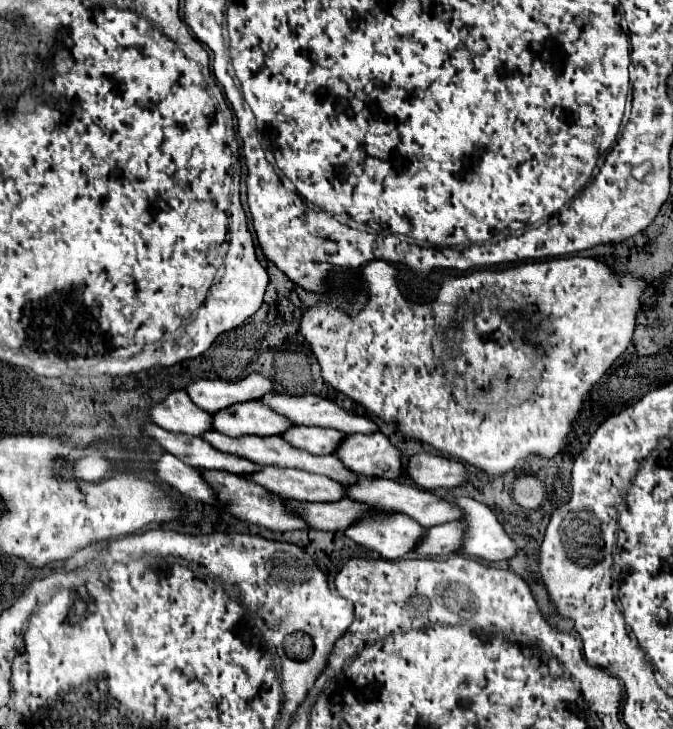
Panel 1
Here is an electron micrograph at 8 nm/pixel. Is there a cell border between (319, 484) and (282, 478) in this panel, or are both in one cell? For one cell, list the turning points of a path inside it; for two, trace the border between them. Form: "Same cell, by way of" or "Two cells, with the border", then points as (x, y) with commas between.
Same cell, by way of (287, 474)

